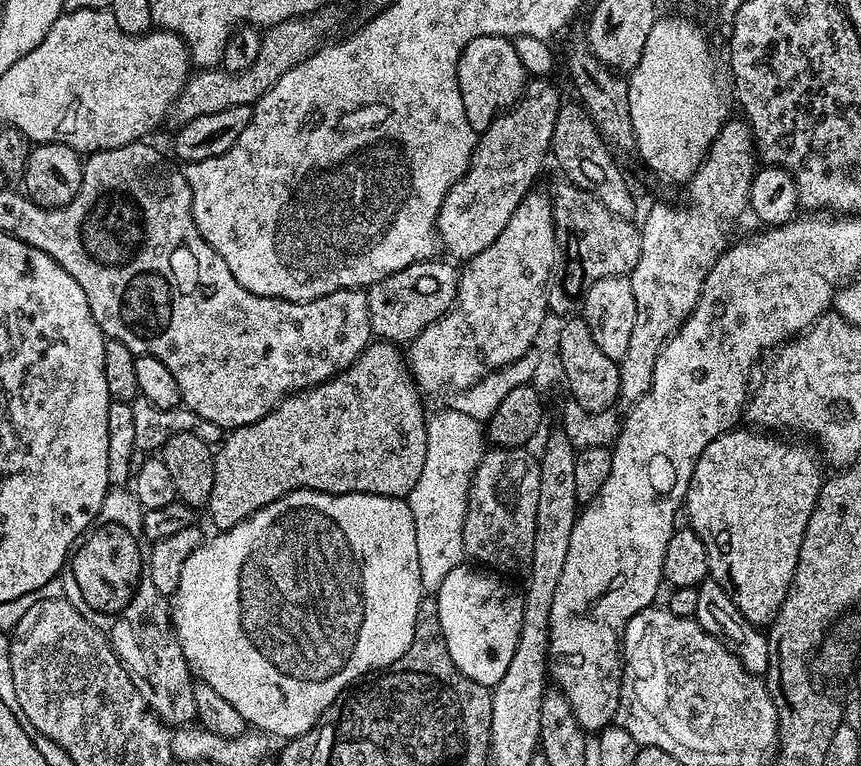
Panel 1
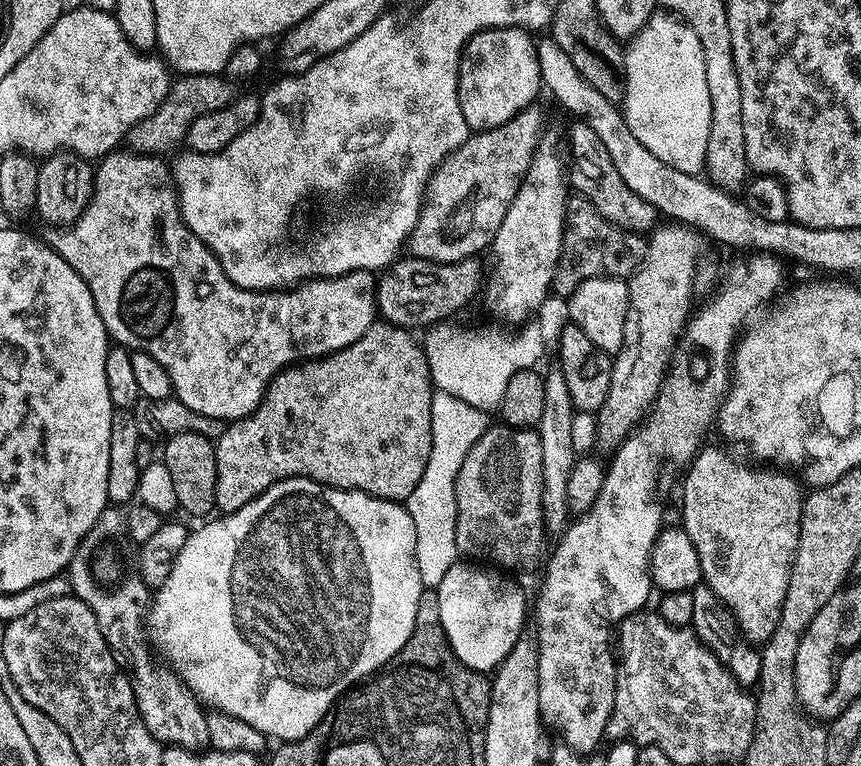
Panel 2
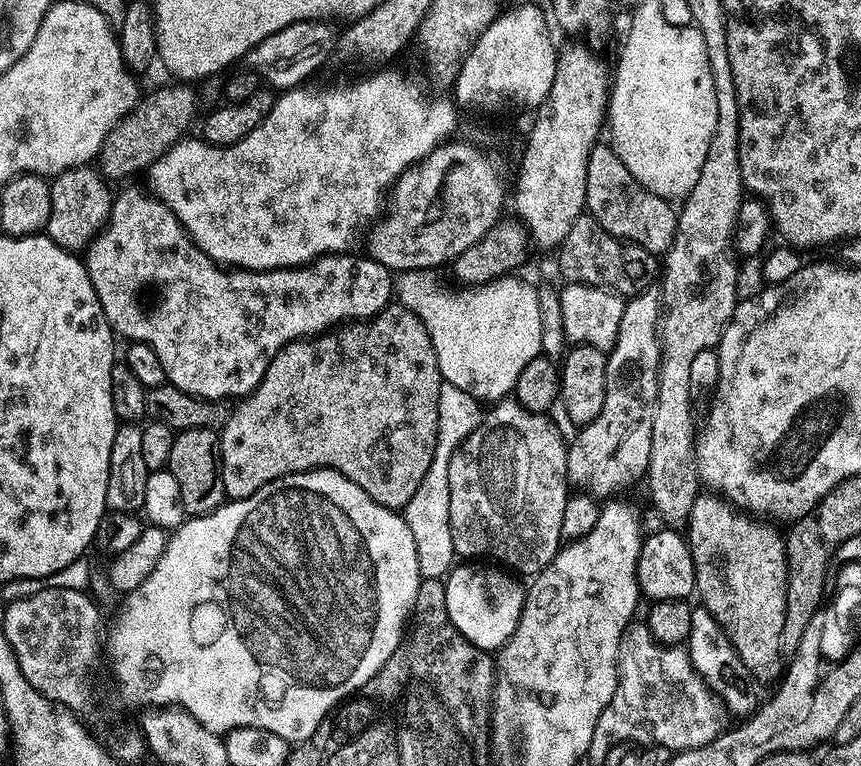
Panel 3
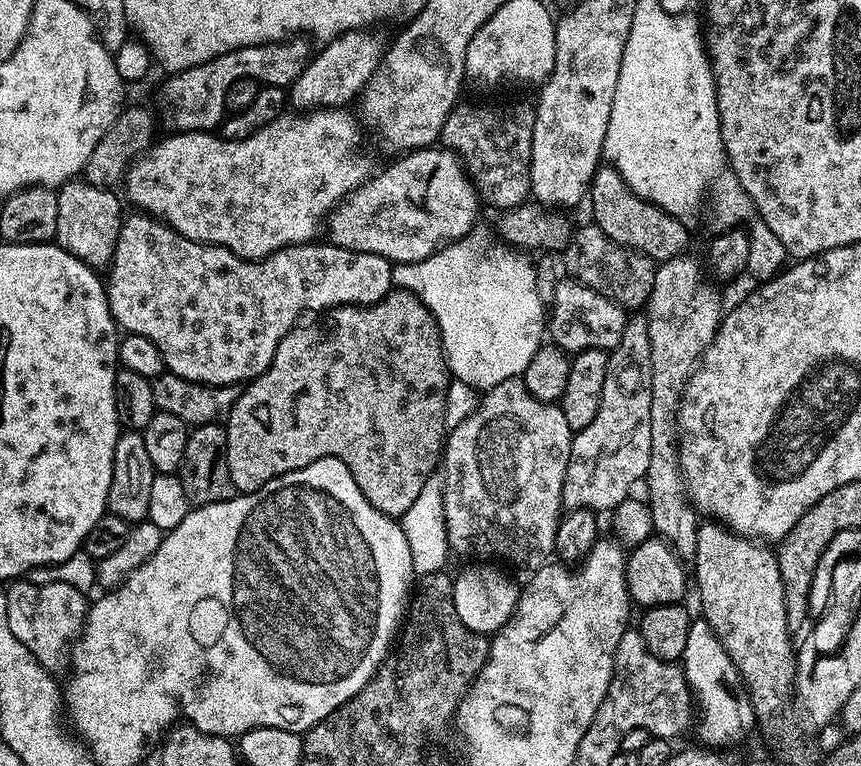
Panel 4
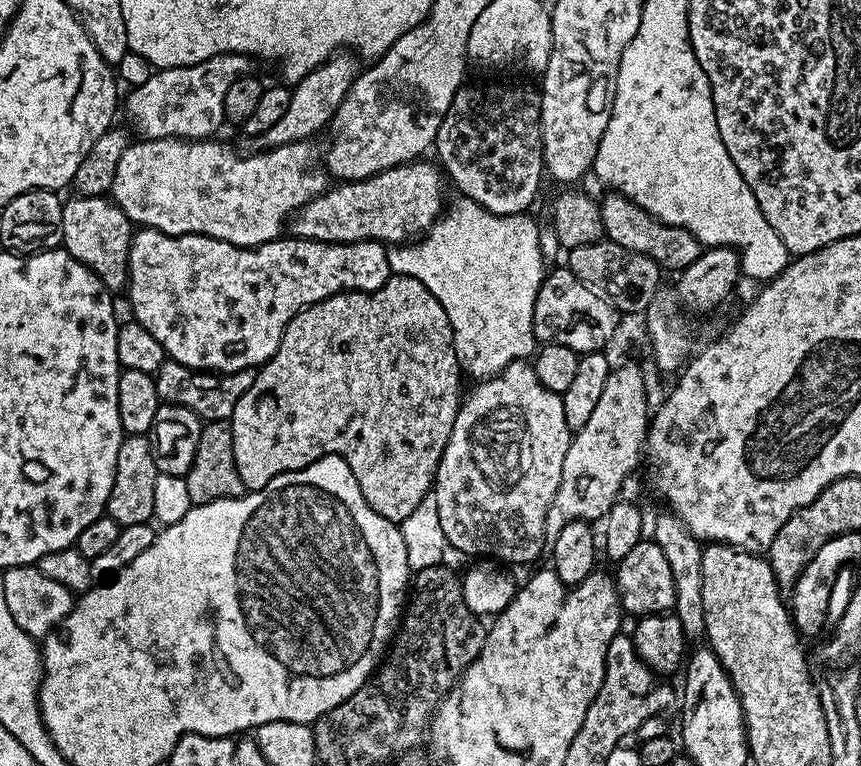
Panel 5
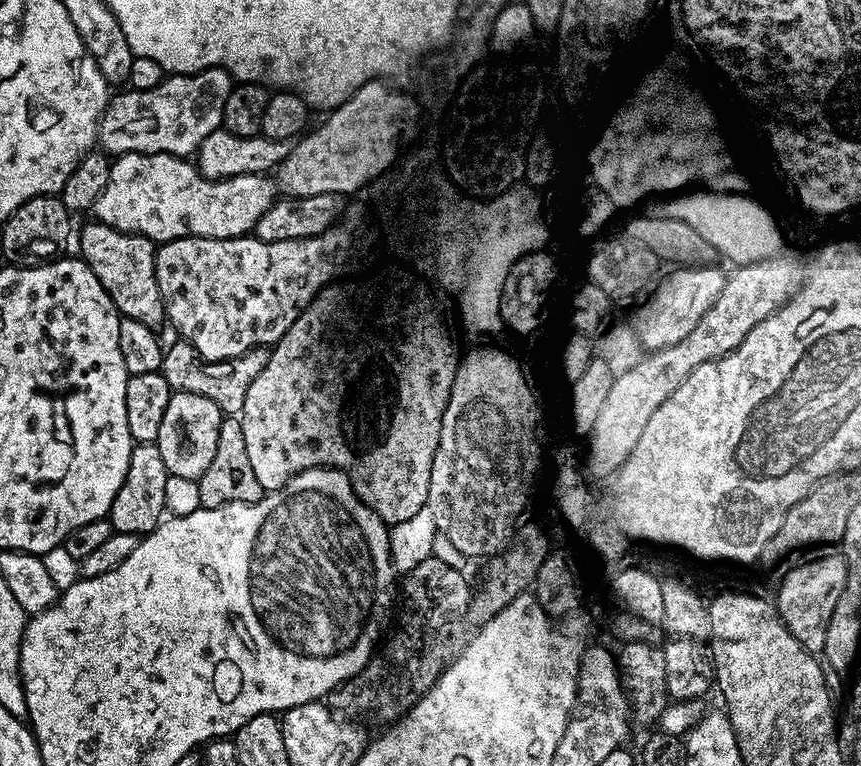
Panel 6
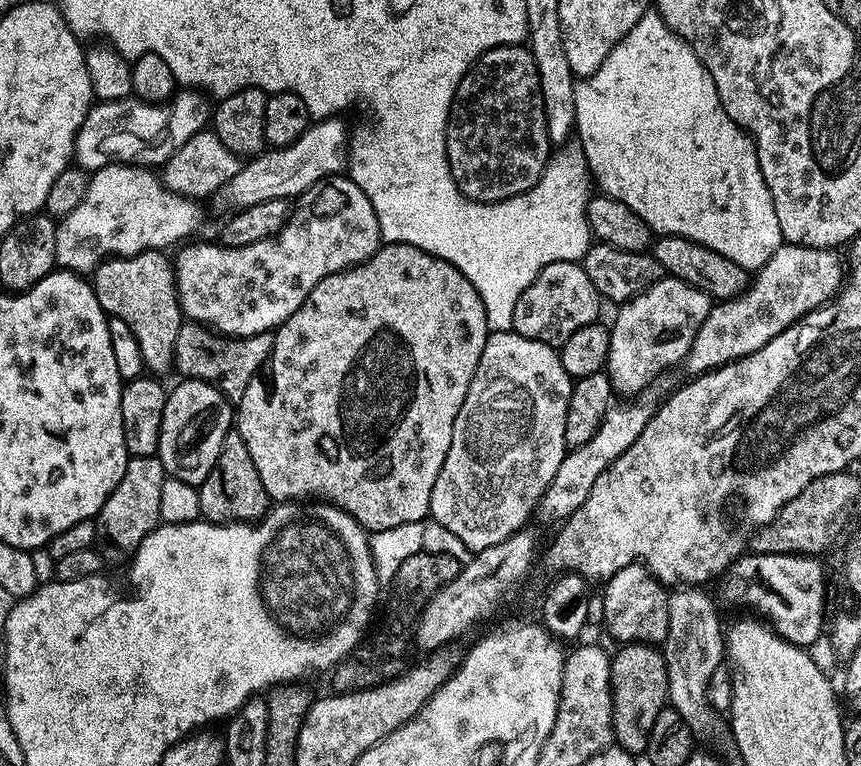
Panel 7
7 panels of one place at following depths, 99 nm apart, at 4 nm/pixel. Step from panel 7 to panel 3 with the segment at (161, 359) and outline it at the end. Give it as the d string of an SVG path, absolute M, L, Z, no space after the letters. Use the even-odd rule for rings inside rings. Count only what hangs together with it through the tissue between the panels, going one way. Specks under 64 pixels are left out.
M81 166L71 168L65 172L59 172L50 184L52 193L50 194L50 218L46 234L59 248L65 248L67 252L73 254L87 249L96 233L100 231L108 222L108 215L112 212L113 193L108 193L109 181L95 167Z

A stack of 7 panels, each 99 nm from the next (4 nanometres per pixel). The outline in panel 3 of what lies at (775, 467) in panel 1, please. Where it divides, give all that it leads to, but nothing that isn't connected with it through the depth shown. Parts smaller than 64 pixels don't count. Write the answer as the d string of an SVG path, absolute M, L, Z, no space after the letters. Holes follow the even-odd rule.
M705 494L697 495L694 506L690 510L686 521L686 539L692 557L694 558L694 570L696 571L696 592L700 596L699 603L706 609L710 610L710 614L722 626L724 633L730 638L730 642L738 650L738 654L742 658L742 662L746 662L748 669L756 676L757 681L765 682L764 680L772 680L781 675L782 672L782 653L780 650L780 635L782 634L782 622L786 614L786 590L788 589L788 554L786 551L786 536L782 531L779 532L772 524L767 524L767 519L755 520L755 515L749 514L747 511L741 510L732 500L725 498L720 494L708 494L712 496L704 496Z

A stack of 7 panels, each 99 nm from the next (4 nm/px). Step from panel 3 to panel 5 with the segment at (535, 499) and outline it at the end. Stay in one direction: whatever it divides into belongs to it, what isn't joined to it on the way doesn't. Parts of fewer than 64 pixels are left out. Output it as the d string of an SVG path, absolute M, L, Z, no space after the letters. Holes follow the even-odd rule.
M516 360L506 366L496 376L490 376L479 381L480 384L472 393L467 393L466 399L461 403L458 414L454 418L454 426L450 430L450 442L446 442L446 450L440 459L436 471L434 495L438 502L438 522L442 522L442 534L449 545L452 544L460 552L465 552L472 558L491 558L496 562L508 564L528 564L540 556L540 551L545 551L546 514L550 510L550 502L554 502L554 494L562 482L562 462L566 462L566 450L570 446L574 433L566 426L566 413L562 410L562 395L559 392L546 390L542 382L538 382L538 374L534 374L531 363Z

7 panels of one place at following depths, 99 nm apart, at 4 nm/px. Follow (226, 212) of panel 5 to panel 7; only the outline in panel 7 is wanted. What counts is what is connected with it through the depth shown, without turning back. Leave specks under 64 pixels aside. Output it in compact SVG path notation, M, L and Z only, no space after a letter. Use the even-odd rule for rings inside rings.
M111 164L89 175L86 198L56 226L56 262L61 269L88 274L105 258L168 250L171 244L195 237L192 235L204 220L196 205L199 203L193 197L172 192L152 172L151 167L138 164Z

